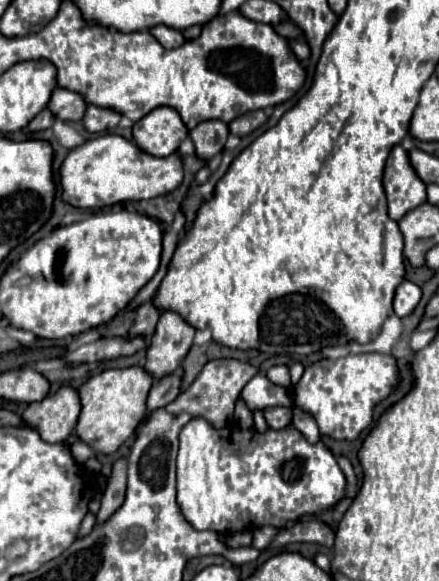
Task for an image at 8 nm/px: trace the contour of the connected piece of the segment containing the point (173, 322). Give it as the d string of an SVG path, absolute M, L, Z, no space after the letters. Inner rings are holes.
M164 310L150 340L144 368L148 368L156 380L178 370L182 358L192 346L194 332L196 330L178 312Z

